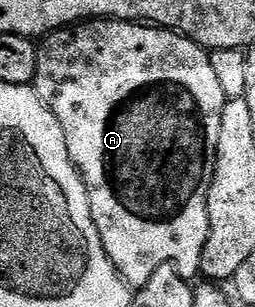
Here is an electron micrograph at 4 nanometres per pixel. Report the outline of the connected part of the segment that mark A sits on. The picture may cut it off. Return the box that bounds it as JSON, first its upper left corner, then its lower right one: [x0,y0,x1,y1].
[33,19,228,291]

